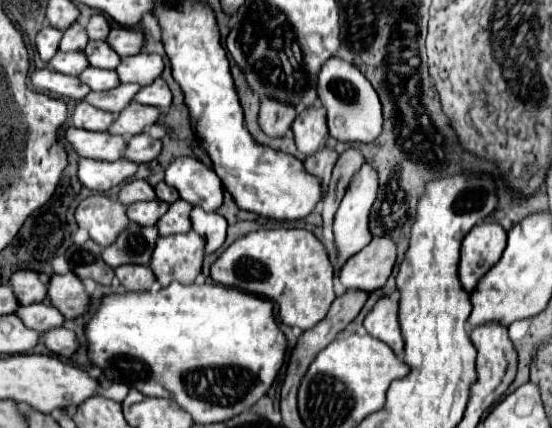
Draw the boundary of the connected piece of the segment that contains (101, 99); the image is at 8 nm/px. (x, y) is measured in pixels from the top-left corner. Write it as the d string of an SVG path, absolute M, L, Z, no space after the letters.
M119 85L113 91L105 91L105 93L89 93L85 97L87 103L91 103L97 109L103 111L111 111L111 113L121 113L131 101L133 97L141 91L141 85Z

